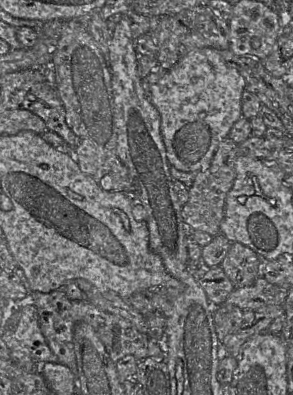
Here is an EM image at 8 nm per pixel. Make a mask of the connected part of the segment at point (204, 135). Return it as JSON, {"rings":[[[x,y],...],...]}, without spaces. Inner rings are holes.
{"rings":[[[212,47],[200,48],[189,53],[158,82],[149,86],[149,97],[161,118],[161,134],[167,159],[173,167],[180,171],[197,173],[210,165],[219,143],[228,137],[234,123],[242,117],[241,99],[244,90],[243,77]]]}

